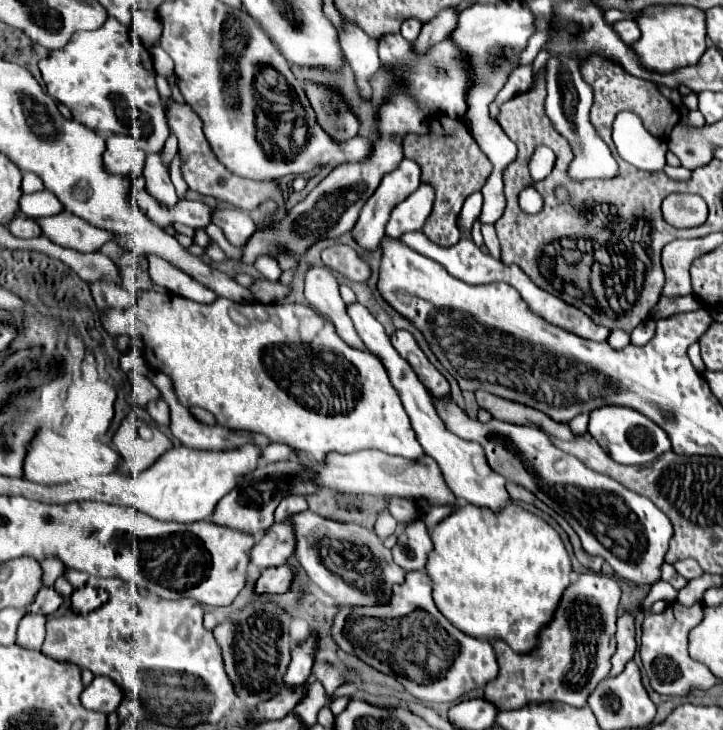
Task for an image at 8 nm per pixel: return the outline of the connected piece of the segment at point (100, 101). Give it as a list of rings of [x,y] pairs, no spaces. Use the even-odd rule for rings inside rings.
[[[115,17],[107,21],[97,31],[81,31],[63,49],[51,51],[39,61],[39,69],[47,87],[47,93],[69,107],[73,119],[93,127],[99,133],[125,133],[133,135],[137,127],[145,125],[145,137],[157,133],[157,147],[149,143],[149,153],[157,153],[169,135],[161,95],[157,93],[155,81],[151,77],[153,67],[149,51],[135,37],[131,27],[119,23]]]

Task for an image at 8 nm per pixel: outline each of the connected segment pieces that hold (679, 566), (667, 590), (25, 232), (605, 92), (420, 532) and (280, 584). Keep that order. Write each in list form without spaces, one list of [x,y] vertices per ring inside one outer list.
[[[681,559],[681,561],[673,563],[673,567],[677,569],[679,575],[683,575],[683,577],[689,579],[689,581],[695,579],[695,577],[701,577],[701,575],[703,575],[703,569],[701,569],[699,563],[693,561],[693,559]]]
[[[667,581],[655,583],[655,585],[651,587],[649,595],[643,599],[643,609],[645,609],[645,611],[649,611],[649,609],[651,609],[651,605],[653,605],[653,601],[659,601],[659,599],[663,599],[663,597],[667,597],[667,601],[669,601],[669,603],[677,599],[677,591],[675,591]]]
[[[11,219],[5,229],[15,235],[15,237],[21,237],[21,239],[31,239],[31,237],[39,237],[41,235],[41,227],[31,221],[31,219]]]
[[[589,55],[587,59],[579,61],[579,71],[585,83],[589,83],[593,87],[593,95],[595,95],[595,103],[593,103],[593,125],[597,129],[597,133],[605,139],[605,143],[611,147],[611,151],[615,151],[615,145],[611,141],[611,123],[615,119],[615,115],[619,111],[633,111],[637,115],[641,115],[645,129],[651,135],[657,137],[669,137],[669,133],[673,131],[677,119],[679,119],[679,111],[677,107],[667,101],[657,87],[651,81],[645,79],[637,79],[633,75],[629,75],[623,67],[597,57],[597,55]]]
[[[413,523],[397,537],[397,545],[391,549],[393,561],[405,571],[425,569],[429,551],[433,549],[425,523]]]
[[[289,565],[265,569],[255,583],[255,593],[271,593],[271,595],[285,593],[289,589],[291,579],[293,579],[293,567]]]

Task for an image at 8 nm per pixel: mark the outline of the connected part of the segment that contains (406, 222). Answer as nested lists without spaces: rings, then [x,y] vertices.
[[[421,185],[415,193],[411,193],[405,201],[401,201],[387,223],[387,235],[399,239],[405,231],[417,231],[423,227],[433,207],[433,189],[429,185]]]

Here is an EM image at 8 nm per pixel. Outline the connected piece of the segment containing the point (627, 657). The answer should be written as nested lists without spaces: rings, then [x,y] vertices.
[[[623,613],[617,619],[617,651],[611,657],[611,671],[609,677],[619,675],[623,671],[623,667],[633,659],[635,649],[637,649],[637,641],[635,641],[635,625],[633,625],[633,615]]]

